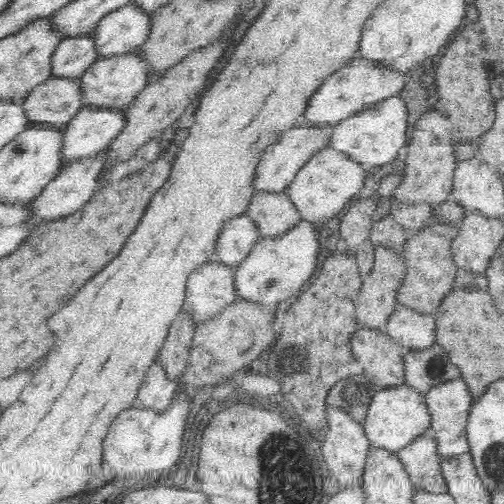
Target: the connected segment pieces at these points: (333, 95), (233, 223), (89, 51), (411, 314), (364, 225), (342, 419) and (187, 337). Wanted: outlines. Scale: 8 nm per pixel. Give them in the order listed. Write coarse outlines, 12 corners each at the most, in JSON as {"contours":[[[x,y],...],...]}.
{"contours":[[[354,58],[324,79],[304,114],[332,128],[398,95],[408,74]],[[246,213],[225,222],[213,260],[235,268],[259,239]],[[92,35],[62,39],[54,78],[78,80],[96,62]],[[396,306],[388,334],[405,350],[435,342],[435,320]],[[372,200],[346,206],[340,236],[356,256],[356,272],[370,273]],[[328,404],[322,462],[328,481],[360,485],[370,444],[354,418]],[[180,310],[168,327],[156,363],[178,383],[195,324]]]}

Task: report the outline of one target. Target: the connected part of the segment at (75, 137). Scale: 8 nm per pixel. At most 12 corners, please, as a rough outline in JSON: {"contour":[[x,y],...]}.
{"contour":[[81,108],[61,130],[60,166],[102,152],[122,110]]}

